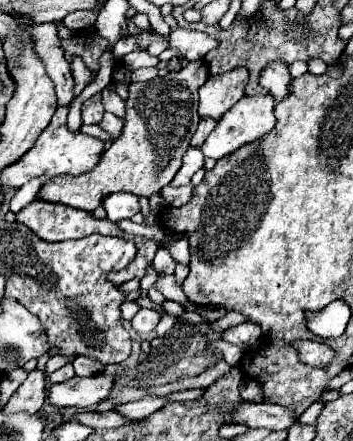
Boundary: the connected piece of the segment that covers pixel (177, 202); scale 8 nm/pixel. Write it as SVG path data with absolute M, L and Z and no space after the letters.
M167 185L167 187L163 187L161 190L161 195L165 197L165 201L169 205L173 205L173 207L185 205L191 199L191 193L193 193L193 187L191 185L185 185L185 187L179 187L179 189Z

